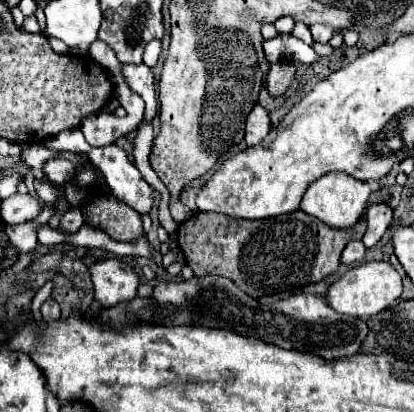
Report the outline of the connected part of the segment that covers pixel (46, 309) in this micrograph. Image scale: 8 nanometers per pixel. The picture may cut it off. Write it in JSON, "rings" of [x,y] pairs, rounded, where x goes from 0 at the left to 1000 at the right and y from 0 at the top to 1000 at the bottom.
{"rings":[[[128,726],[109,731],[99,743],[97,755],[111,779],[140,777],[147,769],[145,743]]]}

